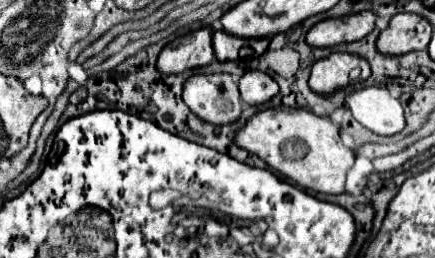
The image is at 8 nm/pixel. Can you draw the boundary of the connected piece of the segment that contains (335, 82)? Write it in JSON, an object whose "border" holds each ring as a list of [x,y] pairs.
{"border":[[[335,52],[313,64],[309,88],[321,96],[331,96],[351,84],[349,72],[353,68],[361,70],[361,82],[369,78],[369,64],[365,60],[359,60],[359,56],[351,56],[347,52]]]}

